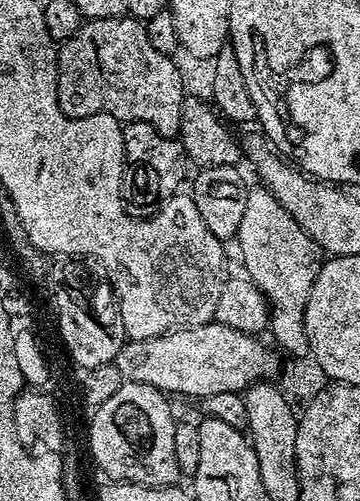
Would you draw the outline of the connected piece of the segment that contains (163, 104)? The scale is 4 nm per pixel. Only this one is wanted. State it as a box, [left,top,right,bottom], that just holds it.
[57,17,182,135]

